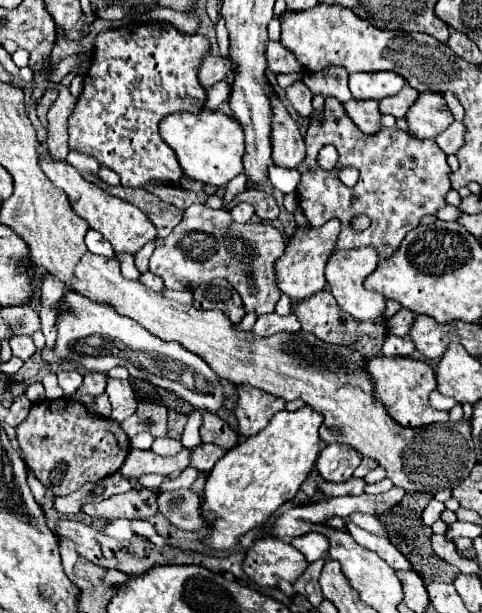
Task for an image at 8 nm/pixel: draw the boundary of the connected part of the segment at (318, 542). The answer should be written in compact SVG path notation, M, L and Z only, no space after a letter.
M307 532L299 538L291 538L289 540L297 550L301 550L307 558L307 562L313 562L313 560L319 560L321 554L329 548L329 538L321 532Z

